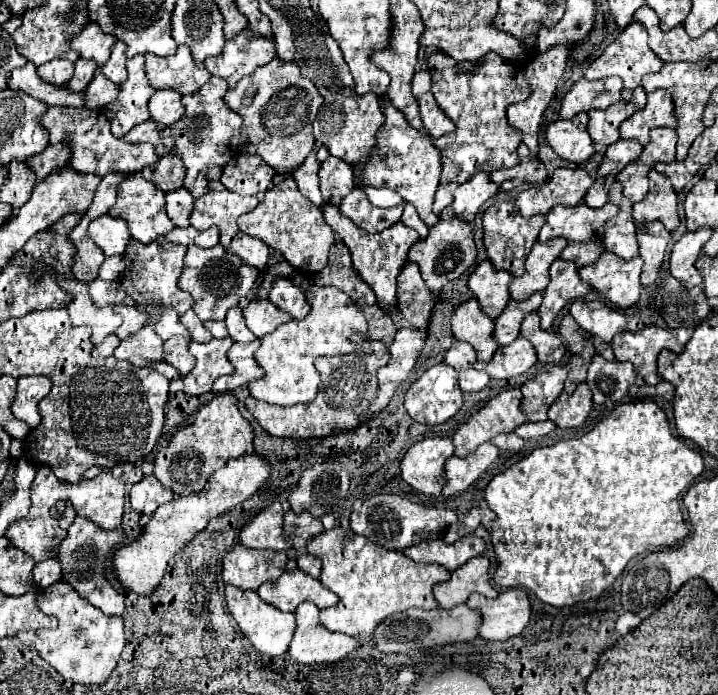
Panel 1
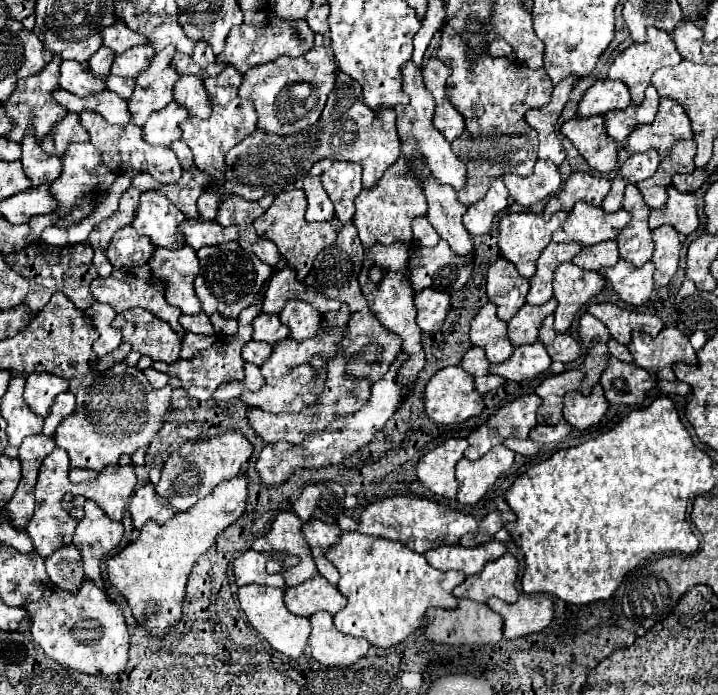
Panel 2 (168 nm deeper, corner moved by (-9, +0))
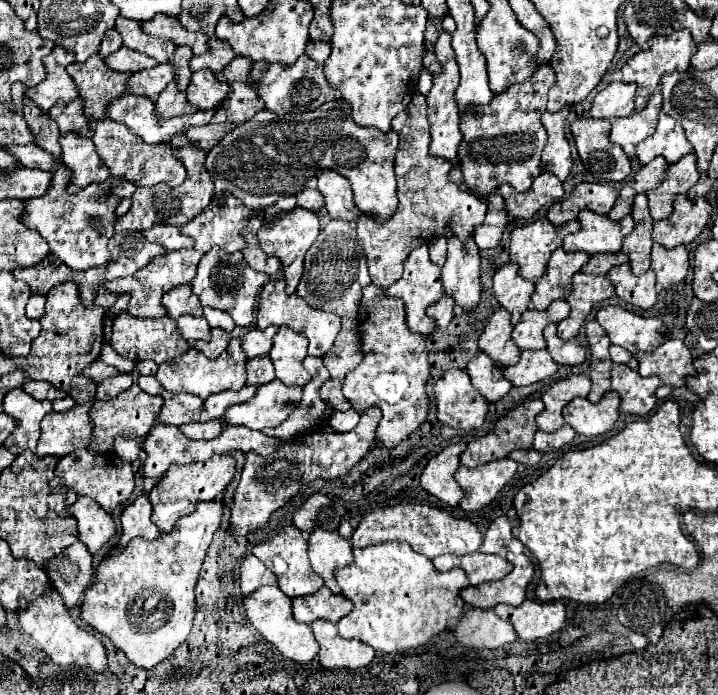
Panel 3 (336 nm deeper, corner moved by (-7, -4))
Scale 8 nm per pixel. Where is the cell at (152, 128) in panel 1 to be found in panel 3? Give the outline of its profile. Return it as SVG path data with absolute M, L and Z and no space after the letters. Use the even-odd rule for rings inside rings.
M171 80L167 84L167 88L159 94L155 106L157 106L157 116L161 116L161 118L183 116L183 114L191 114L191 112L197 110L197 108L193 108L193 104L187 102L185 92L177 90L177 82L175 80Z

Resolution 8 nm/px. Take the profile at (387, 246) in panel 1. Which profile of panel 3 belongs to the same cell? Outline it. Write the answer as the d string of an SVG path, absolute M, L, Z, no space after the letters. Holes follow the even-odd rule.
M375 284L363 287L361 308L363 314L359 314L359 336L361 336L361 350L363 360L361 364L351 370L343 380L343 396L349 400L351 408L363 414L367 408L377 406L381 410L379 428L375 434L375 444L379 448L395 448L403 440L407 440L411 434L417 432L417 428L427 420L429 414L429 396L425 392L427 380L429 380L429 360L427 360L427 346L425 338L421 334L413 334L407 328L405 322L405 308L399 298L387 298L385 288Z

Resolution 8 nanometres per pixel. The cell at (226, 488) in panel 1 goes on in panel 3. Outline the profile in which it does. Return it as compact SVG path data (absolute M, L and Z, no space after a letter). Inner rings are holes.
M221 500L201 502L193 514L177 520L171 534L153 542L137 538L129 542L127 550L109 554L97 566L95 580L79 602L81 620L107 636L131 664L153 668L163 662L193 628L195 584L221 514Z

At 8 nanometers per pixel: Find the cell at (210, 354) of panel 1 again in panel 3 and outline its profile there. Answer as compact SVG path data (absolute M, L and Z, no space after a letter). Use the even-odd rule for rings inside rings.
M233 338L229 342L227 350L217 358L207 358L197 348L189 348L183 356L177 356L177 358L161 364L155 376L163 384L163 388L167 388L169 392L189 392L189 394L201 396L205 400L207 396L223 392L223 390L241 390L247 380L245 362L247 362L247 356L241 348L241 342L239 342L239 338Z

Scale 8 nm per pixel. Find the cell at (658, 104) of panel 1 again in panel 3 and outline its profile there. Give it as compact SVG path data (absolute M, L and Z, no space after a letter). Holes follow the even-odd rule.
M661 112L655 134L637 146L637 158L641 164L649 164L655 156L665 156L669 164L675 164L691 150L693 148L685 138L685 130L681 128L681 124Z

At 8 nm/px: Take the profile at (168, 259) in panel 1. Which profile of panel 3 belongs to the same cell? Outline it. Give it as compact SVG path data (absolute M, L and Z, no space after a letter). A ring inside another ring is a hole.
M185 284L185 286L177 286L173 290L169 290L165 296L163 296L163 306L167 310L167 316L177 320L179 316L183 314L189 314L189 316L203 316L203 308L201 308L201 302L197 300L197 296L191 292L191 286Z

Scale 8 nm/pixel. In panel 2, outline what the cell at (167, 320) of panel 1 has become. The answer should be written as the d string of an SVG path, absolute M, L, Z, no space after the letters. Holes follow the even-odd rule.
M147 264L139 266L139 268L121 268L121 270L113 270L107 278L97 278L91 282L91 294L97 302L105 302L105 304L111 304L115 308L115 312L123 312L123 310L129 310L129 308L135 308L135 306L141 306L149 312L153 312L157 318L165 320L175 332L179 332L179 336L185 334L185 328L179 324L179 308L175 306L169 306L165 302L165 296L163 296L163 288L157 284L153 286L151 284L151 270Z

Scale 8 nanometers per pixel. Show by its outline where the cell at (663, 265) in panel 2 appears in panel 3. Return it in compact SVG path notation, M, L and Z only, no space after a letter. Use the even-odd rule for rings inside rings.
M653 244L651 258L651 268L657 274L659 288L669 288L683 282L689 272L689 252L685 246L667 250L661 244Z

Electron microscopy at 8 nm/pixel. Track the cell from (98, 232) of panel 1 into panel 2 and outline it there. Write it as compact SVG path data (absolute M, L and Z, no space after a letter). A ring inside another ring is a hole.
M123 226L115 232L105 252L115 268L133 268L147 262L153 250L155 246L147 236L139 236L131 226Z

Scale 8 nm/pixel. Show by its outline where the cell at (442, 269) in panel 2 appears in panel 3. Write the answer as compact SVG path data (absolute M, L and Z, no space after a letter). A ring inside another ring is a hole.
M421 246L421 248L413 250L409 254L409 258L405 260L403 278L387 288L387 296L395 296L395 298L403 300L405 312L407 312L407 326L409 326L409 330L417 332L421 336L427 336L427 338L435 332L435 324L433 324L433 318L429 318L425 310L427 310L429 304L437 302L443 294L445 292L443 292L443 286L441 286L441 268L429 260L427 246Z

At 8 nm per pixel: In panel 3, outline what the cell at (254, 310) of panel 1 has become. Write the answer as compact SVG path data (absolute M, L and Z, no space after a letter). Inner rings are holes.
M269 326L269 328L265 328L265 330L257 330L257 328L249 330L249 332L241 338L241 346L243 346L243 350L247 352L247 356L249 356L249 358L255 358L255 356L267 354L269 348L271 348L271 344L273 344L273 336L275 336L277 330L279 330L277 326Z

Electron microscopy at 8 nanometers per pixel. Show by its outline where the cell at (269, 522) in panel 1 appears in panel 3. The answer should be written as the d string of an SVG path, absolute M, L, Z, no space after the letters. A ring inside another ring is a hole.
M285 526L279 534L275 534L271 540L265 540L261 544L257 544L253 548L253 554L263 560L269 570L273 570L273 574L277 576L279 580L279 588L291 596L291 598L297 598L297 596L307 596L307 594L313 594L317 592L321 586L323 586L323 580L321 576L317 576L309 564L309 556L307 556L307 538L305 534L295 528L295 526Z

